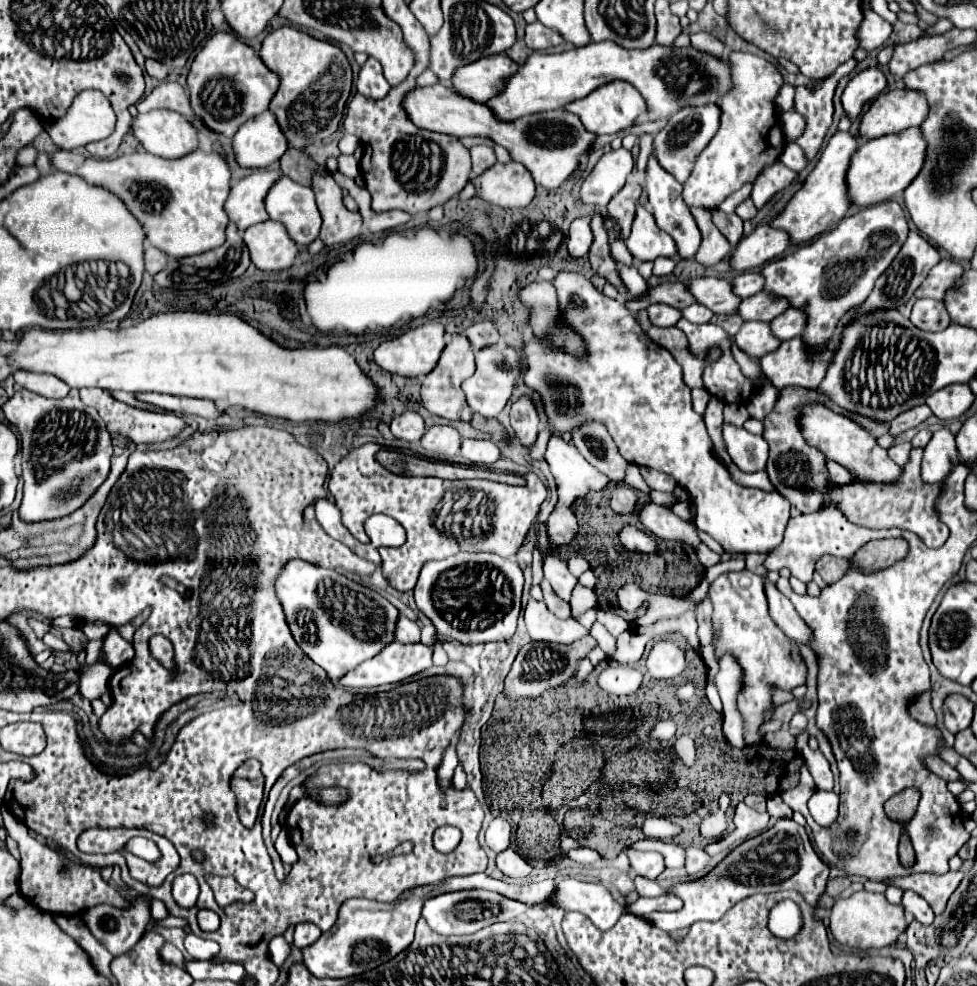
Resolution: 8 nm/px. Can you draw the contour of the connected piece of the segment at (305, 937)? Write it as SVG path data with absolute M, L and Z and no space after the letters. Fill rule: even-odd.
M299 923L299 925L295 925L293 945L299 947L299 949L303 949L303 947L313 945L319 937L321 937L321 931L319 931L317 925L313 925L313 923Z

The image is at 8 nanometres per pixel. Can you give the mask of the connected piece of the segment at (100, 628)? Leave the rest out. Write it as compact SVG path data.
M87 623L85 625L85 637L87 639L103 639L107 633L109 633L109 625L105 625L105 623Z

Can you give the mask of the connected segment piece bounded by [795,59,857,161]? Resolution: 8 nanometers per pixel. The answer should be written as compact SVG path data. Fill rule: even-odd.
M849 59L843 65L839 65L839 69L835 73L831 73L831 77L813 81L809 85L809 91L803 85L797 87L795 109L801 115L805 115L805 119L807 119L807 129L797 139L797 145L805 151L807 161L815 159L815 155L819 153L821 143L827 135L827 129L833 123L833 93L835 93L839 79L849 75L855 67L857 67L857 61Z

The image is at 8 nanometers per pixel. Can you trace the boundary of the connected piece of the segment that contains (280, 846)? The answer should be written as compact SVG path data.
M285 827L282 828L277 837L277 841L275 841L275 849L277 849L277 853L281 855L281 861L283 861L285 865L293 865L293 863L298 860L298 855L289 839L287 830Z

